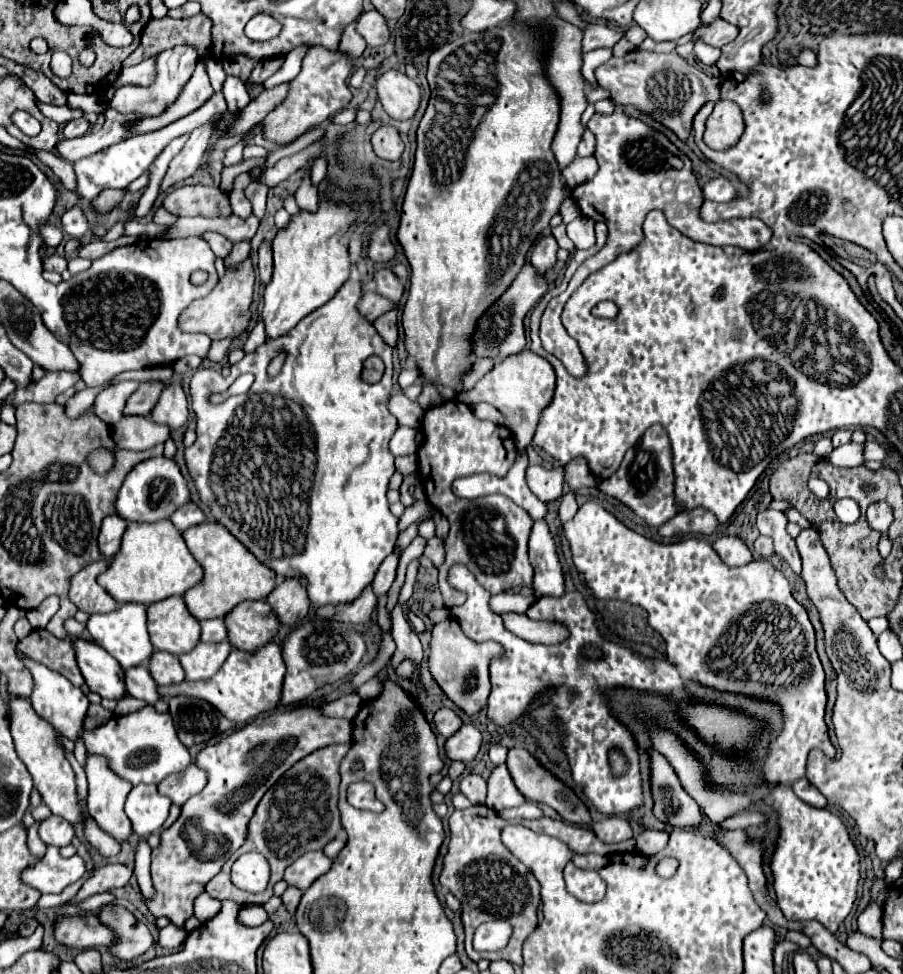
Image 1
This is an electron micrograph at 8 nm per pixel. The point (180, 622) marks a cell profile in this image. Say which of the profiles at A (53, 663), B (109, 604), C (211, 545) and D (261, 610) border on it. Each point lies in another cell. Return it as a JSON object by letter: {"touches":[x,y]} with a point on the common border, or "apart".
{"A":"apart","B":"apart","C":{"touches":[188,609]},"D":"apart"}

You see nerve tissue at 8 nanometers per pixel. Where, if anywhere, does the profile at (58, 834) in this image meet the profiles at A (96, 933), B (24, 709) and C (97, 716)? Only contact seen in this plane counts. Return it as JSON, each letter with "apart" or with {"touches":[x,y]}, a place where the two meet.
{"A":"apart","B":{"touches":[62,817]},"C":"apart"}

